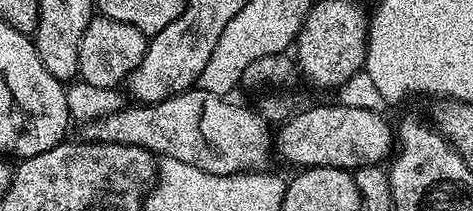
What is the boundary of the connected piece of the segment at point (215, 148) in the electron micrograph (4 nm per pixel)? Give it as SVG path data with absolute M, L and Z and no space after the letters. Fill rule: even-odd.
M196 86L164 101L130 104L85 121L79 127L79 137L85 142L144 147L155 155L181 160L209 175L261 173L269 167L268 153L274 150L271 125L257 109L228 101L227 97Z

